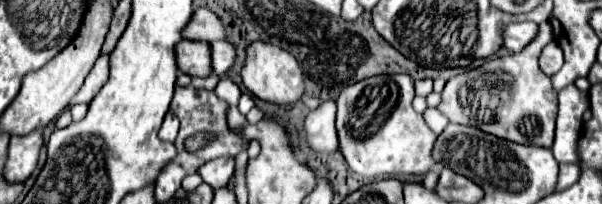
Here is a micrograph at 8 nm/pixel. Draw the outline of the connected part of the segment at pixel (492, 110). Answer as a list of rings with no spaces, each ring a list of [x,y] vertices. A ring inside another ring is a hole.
[[[548,22],[540,24],[538,36],[522,52],[496,56],[476,70],[450,78],[436,108],[454,124],[476,126],[516,144],[552,148],[558,98],[554,86],[550,86],[550,76],[546,76],[538,66],[542,48],[552,40],[552,26]]]

